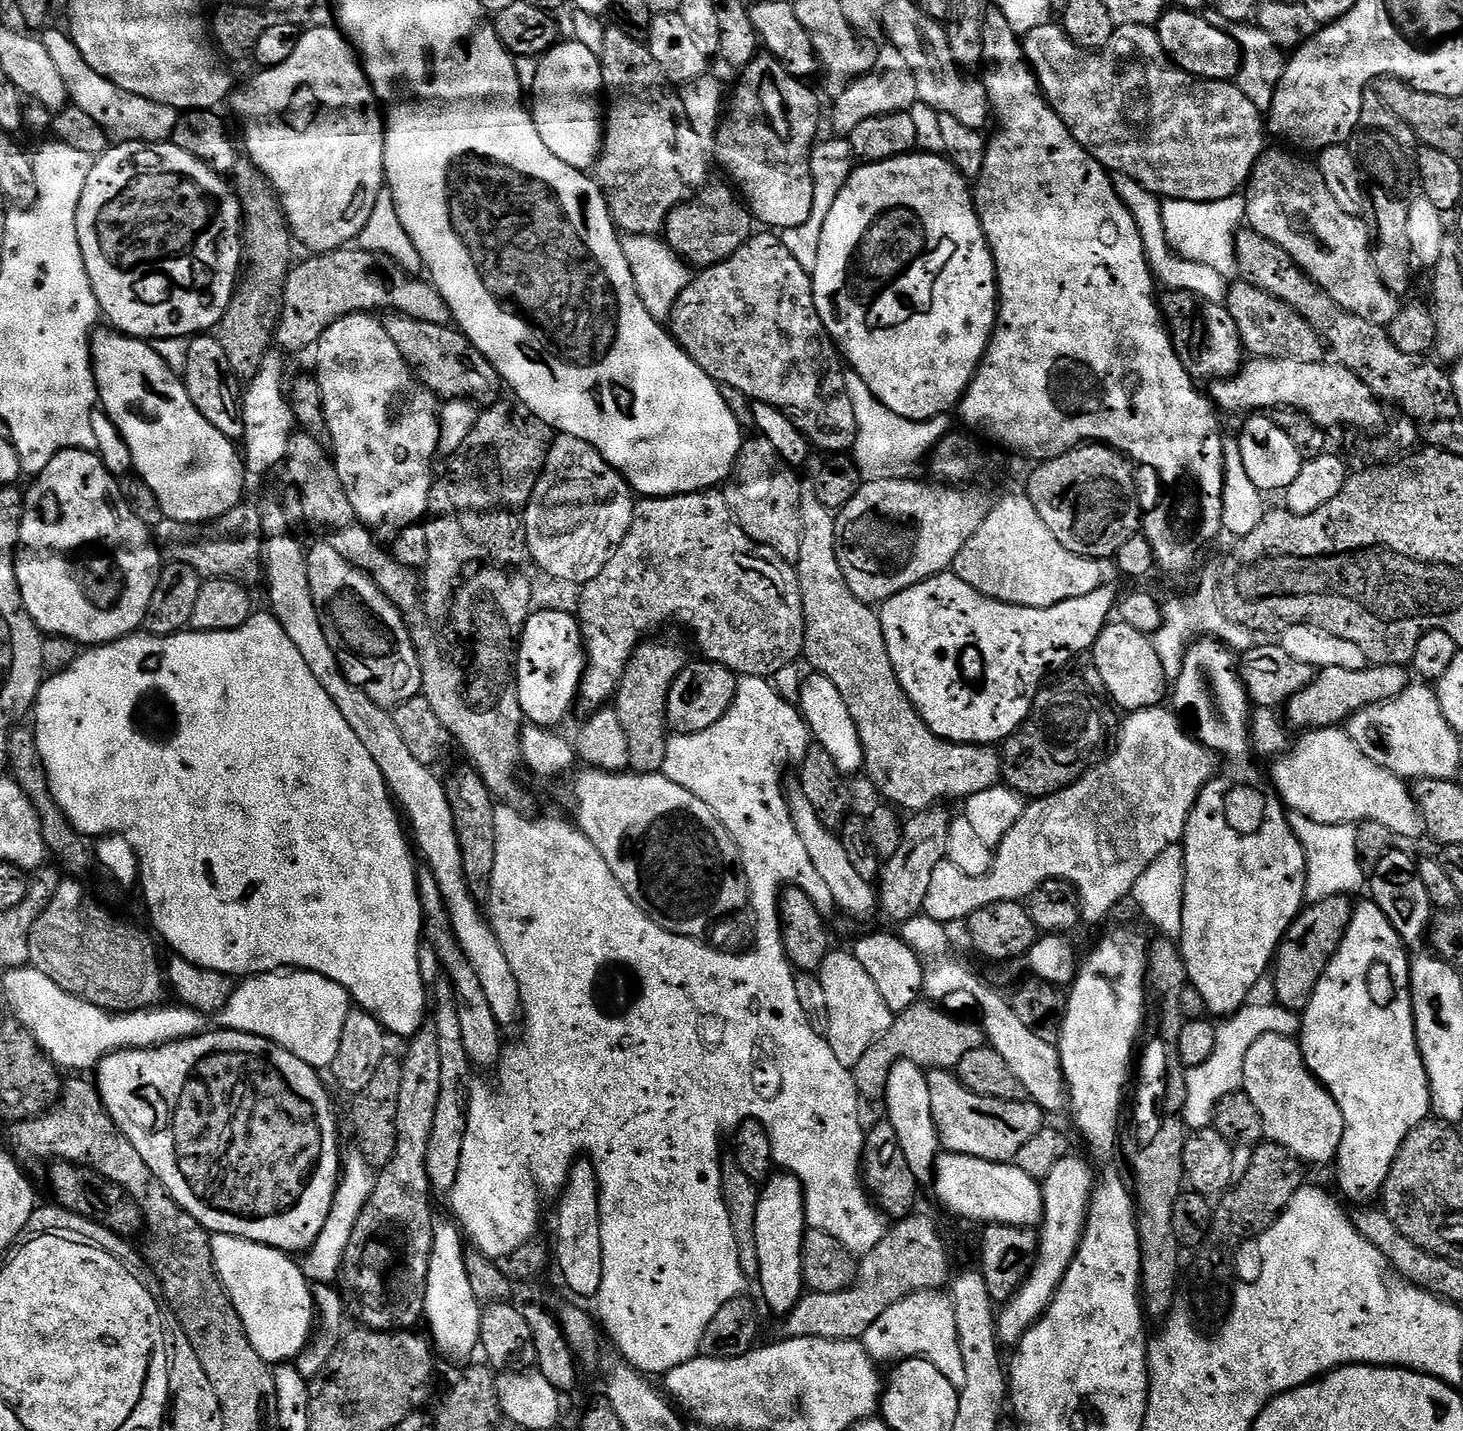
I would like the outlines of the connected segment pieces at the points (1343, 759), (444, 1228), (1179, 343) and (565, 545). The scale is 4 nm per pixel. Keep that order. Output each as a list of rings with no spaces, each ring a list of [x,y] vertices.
[[[1343,727],[1312,728],[1301,736],[1304,737],[1297,744],[1295,741],[1287,754],[1275,757],[1271,761],[1271,787],[1288,812],[1297,812],[1323,824],[1355,825],[1365,820],[1382,822],[1382,826],[1386,826],[1386,830],[1390,830],[1396,838],[1421,835],[1422,821],[1409,785],[1390,770],[1378,766],[1378,762],[1370,762],[1370,758],[1366,758],[1366,754],[1362,754],[1362,750],[1354,746]]]
[[[433,1215],[431,1222],[432,1244],[430,1266],[427,1268],[426,1302],[423,1303],[423,1319],[428,1324],[435,1351],[441,1356],[446,1356],[454,1362],[467,1363],[466,1361],[480,1345],[481,1311],[482,1306],[474,1296],[470,1280],[466,1273],[465,1254],[466,1242],[461,1229],[447,1216]]]
[[[1165,291],[1158,303],[1163,315],[1168,336],[1182,366],[1197,382],[1227,380],[1240,371],[1246,360],[1244,343],[1240,341],[1238,326],[1230,318],[1223,303],[1215,304],[1189,292]]]
[[[557,435],[552,441],[544,470],[534,486],[534,494],[528,499],[528,509],[524,512],[524,529],[531,563],[536,563],[546,575],[556,580],[565,580],[575,586],[589,584],[598,578],[598,574],[602,574],[602,566],[610,562],[616,547],[622,538],[626,538],[632,525],[633,507],[633,489],[616,469],[611,468],[586,442],[573,436]]]

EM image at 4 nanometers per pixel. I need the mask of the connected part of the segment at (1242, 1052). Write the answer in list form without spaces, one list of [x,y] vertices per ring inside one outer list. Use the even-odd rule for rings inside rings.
[[[1277,1003],[1270,1006],[1241,1006],[1232,1017],[1230,1016],[1216,1024],[1214,1054],[1210,1054],[1210,1058],[1206,1058],[1202,1066],[1194,1066],[1184,1073],[1186,1102],[1182,1115],[1185,1129],[1211,1128],[1218,1102],[1222,1102],[1226,1094],[1234,1094],[1243,1089],[1246,1050],[1250,1050],[1250,1046],[1254,1046],[1254,1042],[1258,1042],[1262,1034],[1295,1037],[1296,1031],[1299,1028],[1301,1031],[1302,1028],[1301,1017],[1297,1013],[1288,1012]]]

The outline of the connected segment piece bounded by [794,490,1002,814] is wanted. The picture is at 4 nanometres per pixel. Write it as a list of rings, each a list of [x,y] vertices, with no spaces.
[[[812,490],[801,491],[800,494],[800,521],[804,529],[802,530],[802,550],[800,557],[794,561],[796,569],[796,577],[798,578],[798,586],[802,594],[802,610],[804,611],[804,650],[803,659],[808,659],[808,664],[813,673],[830,678],[830,682],[834,682],[834,686],[838,689],[838,694],[842,694],[842,702],[846,702],[846,710],[850,710],[850,718],[854,718],[854,726],[858,728],[858,738],[862,744],[864,751],[864,768],[866,772],[872,775],[872,780],[878,787],[884,791],[884,796],[889,805],[895,806],[897,809],[903,810],[905,813],[929,811],[941,802],[940,800],[959,800],[964,802],[969,796],[980,794],[983,791],[995,788],[1001,783],[1000,774],[1001,753],[995,747],[985,746],[983,744],[955,744],[949,740],[943,740],[938,734],[934,734],[930,730],[930,726],[920,715],[916,713],[915,706],[910,702],[908,695],[902,690],[902,686],[898,682],[898,674],[894,670],[894,666],[888,657],[886,650],[886,638],[882,634],[882,622],[880,621],[880,613],[873,605],[864,604],[858,598],[854,598],[854,594],[850,590],[850,586],[844,580],[842,574],[842,566],[838,562],[838,554],[836,553],[836,516],[834,512],[822,506],[818,502],[818,498]]]

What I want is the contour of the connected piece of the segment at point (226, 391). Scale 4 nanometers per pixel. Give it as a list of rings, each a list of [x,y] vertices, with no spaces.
[[[197,334],[188,340],[186,366],[182,373],[185,390],[190,394],[190,402],[226,439],[233,442],[244,438],[244,409],[242,407],[242,381],[234,374],[222,342],[212,334]]]

